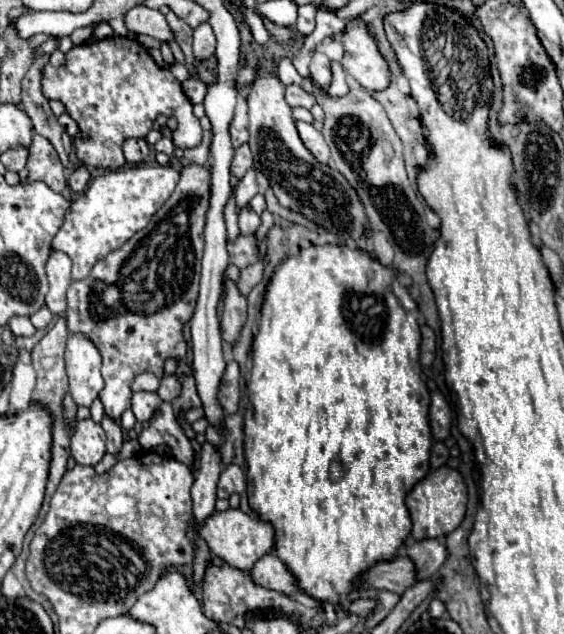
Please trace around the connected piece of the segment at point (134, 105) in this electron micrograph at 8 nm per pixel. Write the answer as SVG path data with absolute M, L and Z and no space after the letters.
M113 37L109 41L113 43L91 41L75 45L65 53L65 63L61 67L47 63L43 71L41 85L45 97L61 101L85 135L73 137L77 159L95 169L121 169L127 163L121 145L131 137L145 139L161 113L175 117L179 123L173 133L173 143L177 147L187 149L197 145L203 133L199 119L193 115L193 105L171 71L157 67L151 55L135 41L131 41L131 47L125 45L129 41L123 37Z

